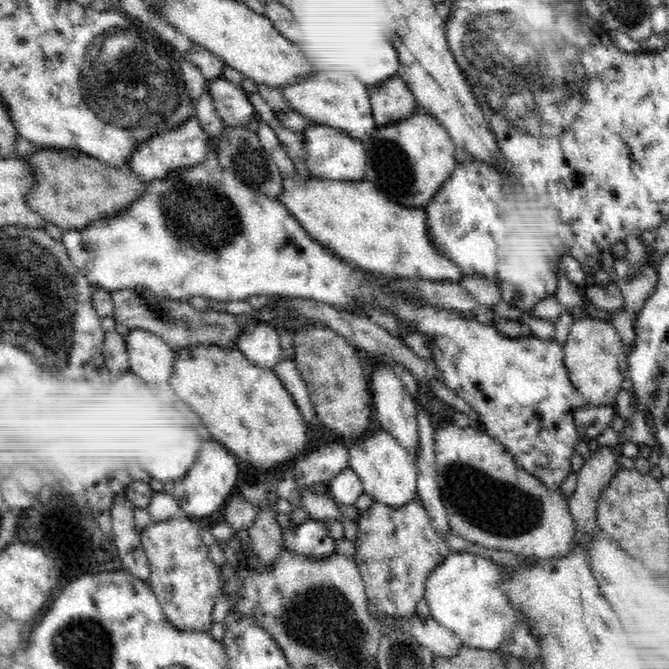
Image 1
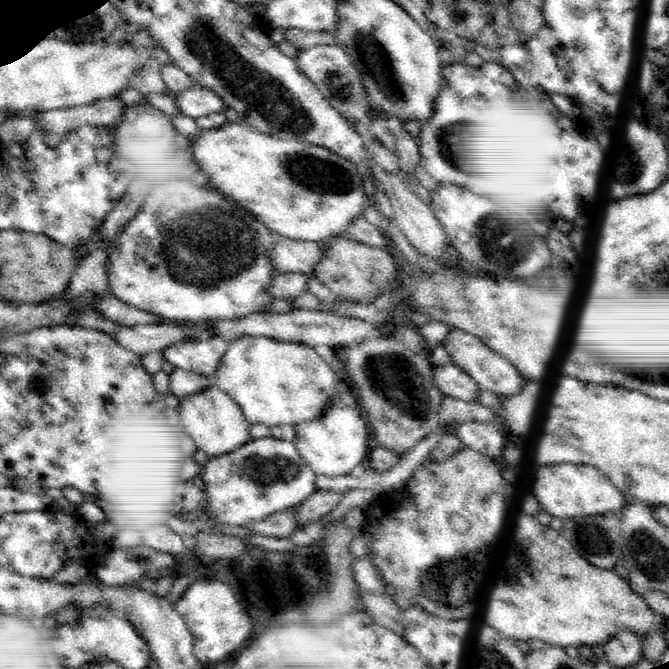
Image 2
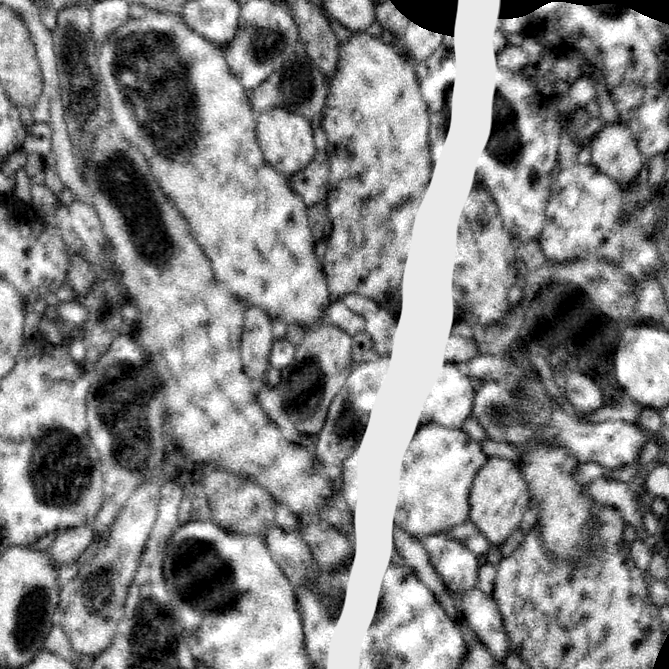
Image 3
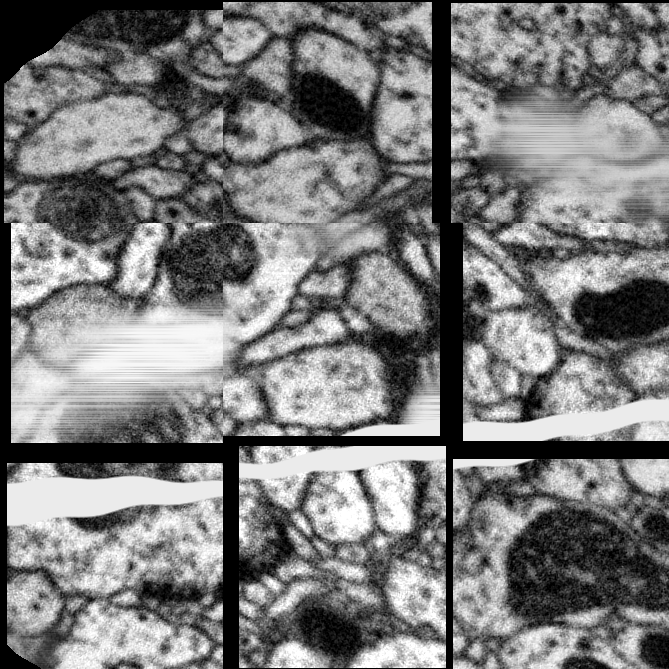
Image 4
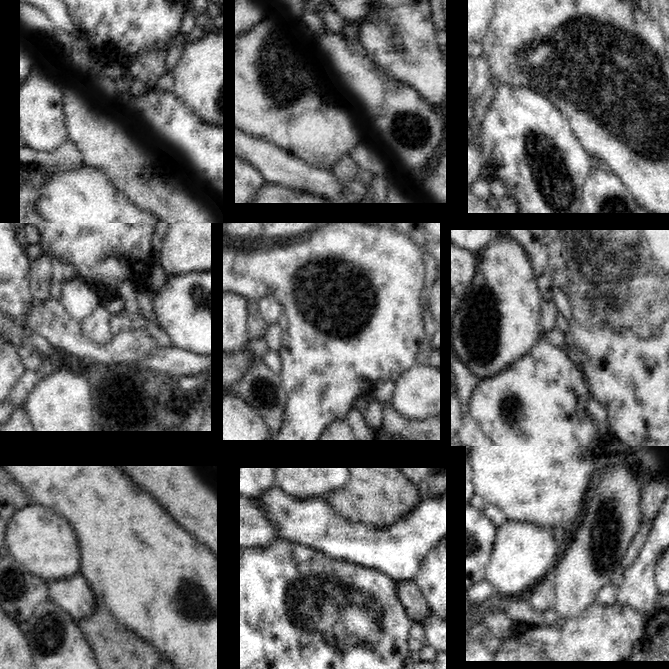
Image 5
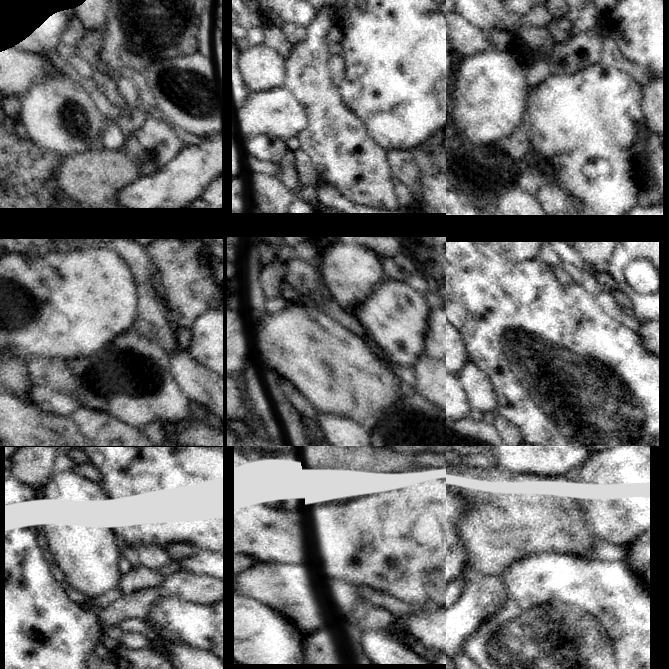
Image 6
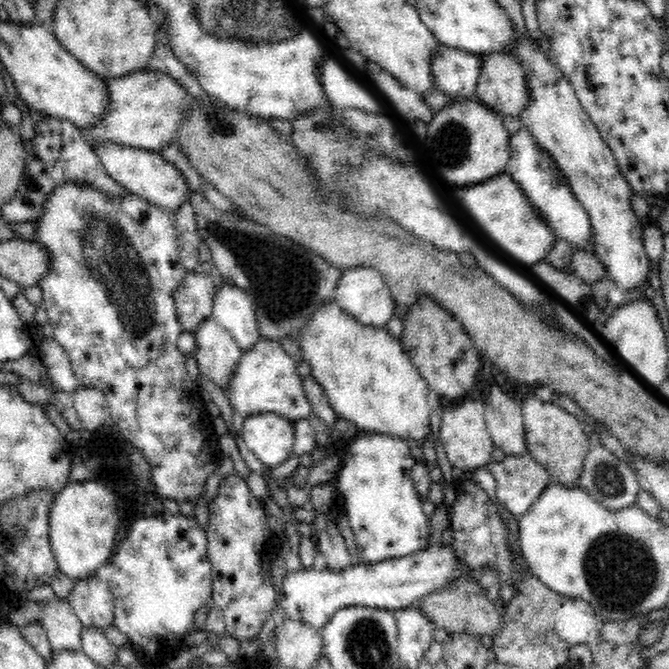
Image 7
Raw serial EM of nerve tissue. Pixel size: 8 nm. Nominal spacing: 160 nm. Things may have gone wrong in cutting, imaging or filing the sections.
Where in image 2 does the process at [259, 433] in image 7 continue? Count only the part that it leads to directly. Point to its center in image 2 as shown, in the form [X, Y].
[330, 445]

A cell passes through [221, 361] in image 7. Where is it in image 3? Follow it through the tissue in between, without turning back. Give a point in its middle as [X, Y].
[498, 499]

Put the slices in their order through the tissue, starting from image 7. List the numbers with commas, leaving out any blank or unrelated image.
7, 6, 1, 4, 5, 2, 3

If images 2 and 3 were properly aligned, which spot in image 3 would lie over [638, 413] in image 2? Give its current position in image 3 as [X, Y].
[161, 132]

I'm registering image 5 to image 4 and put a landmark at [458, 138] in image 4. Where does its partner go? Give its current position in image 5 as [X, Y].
[533, 443]

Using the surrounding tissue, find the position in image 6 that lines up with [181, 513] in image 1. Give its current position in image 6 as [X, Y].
[370, 248]

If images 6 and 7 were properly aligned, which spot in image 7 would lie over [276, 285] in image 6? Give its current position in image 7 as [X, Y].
[343, 436]

